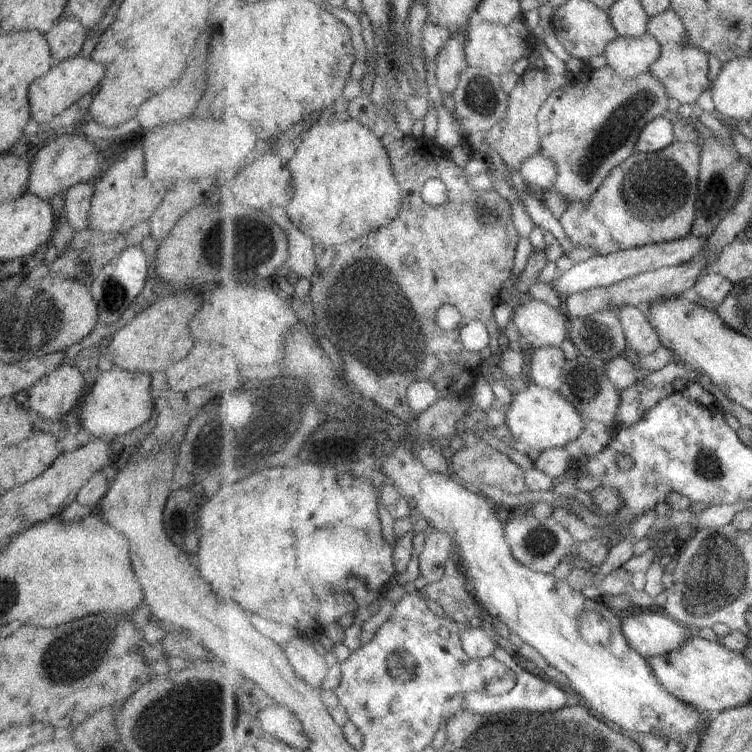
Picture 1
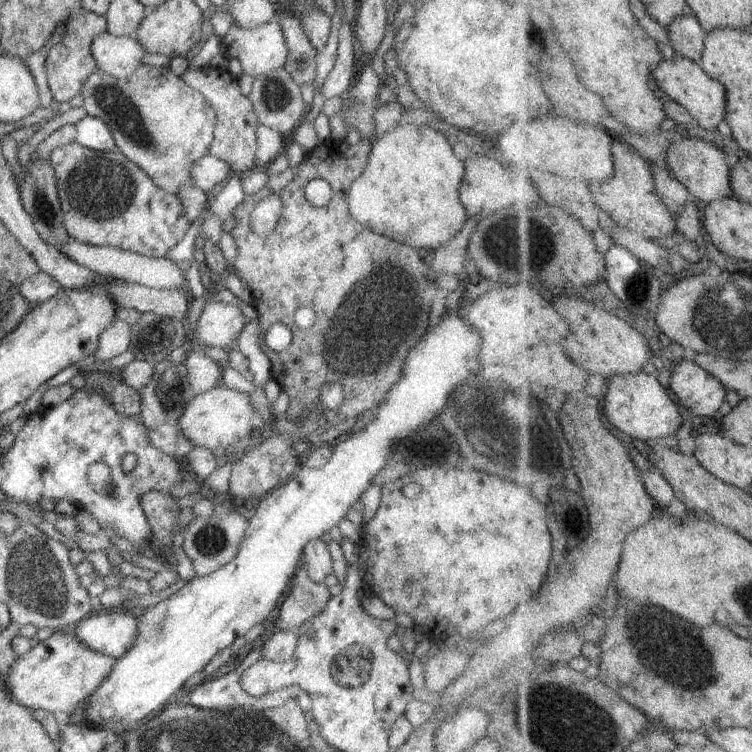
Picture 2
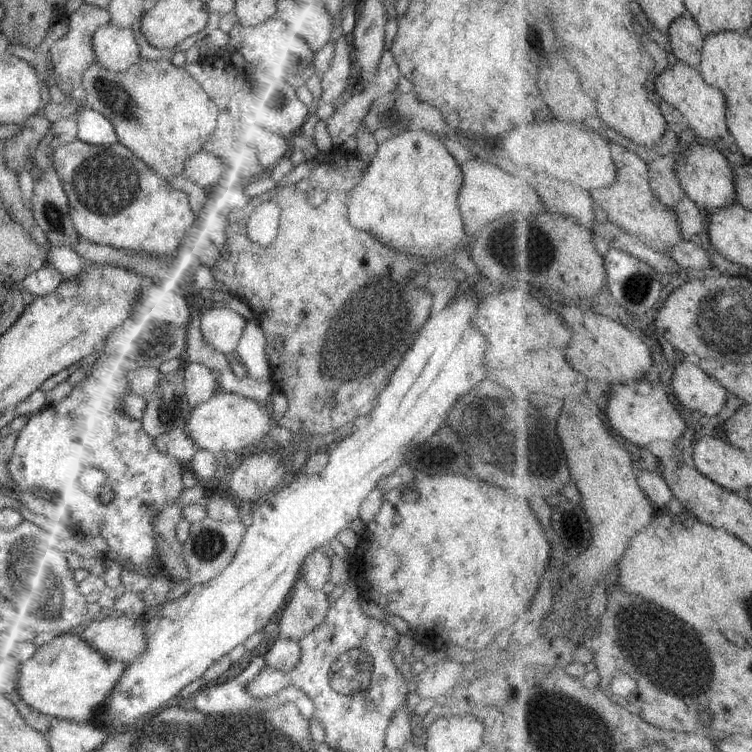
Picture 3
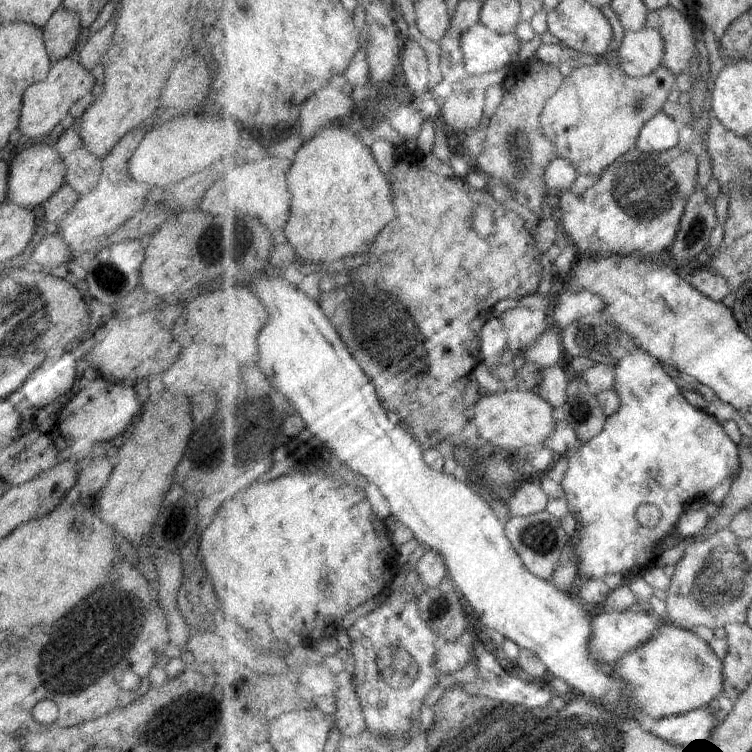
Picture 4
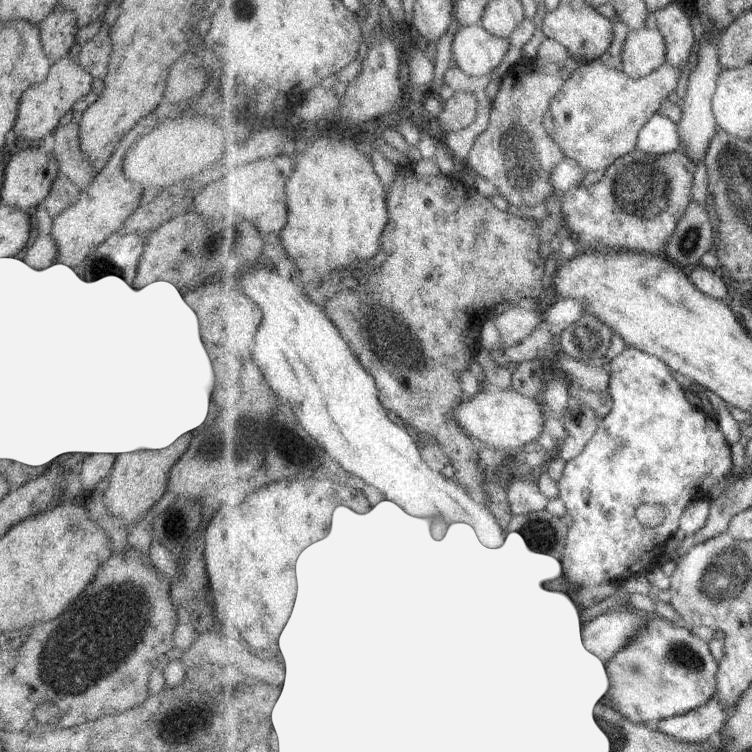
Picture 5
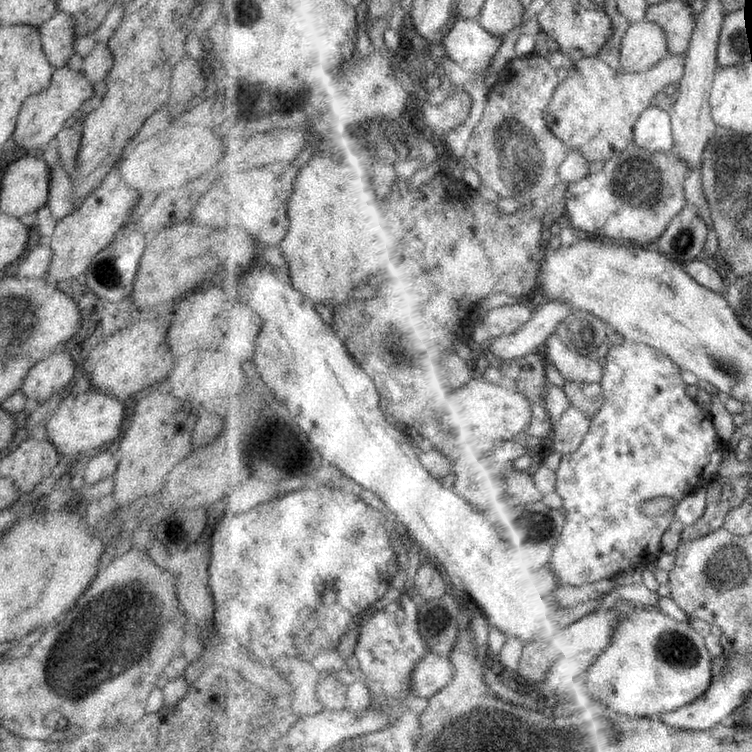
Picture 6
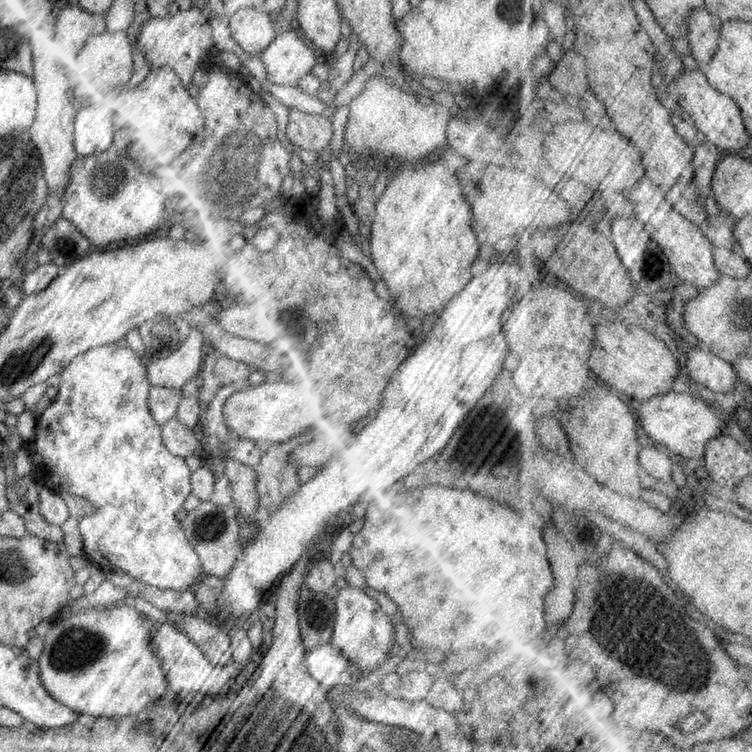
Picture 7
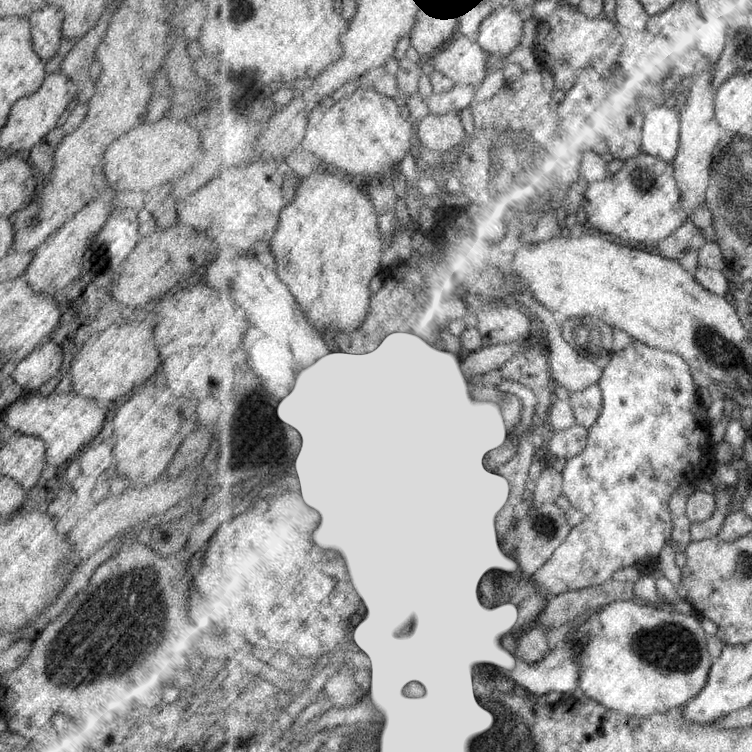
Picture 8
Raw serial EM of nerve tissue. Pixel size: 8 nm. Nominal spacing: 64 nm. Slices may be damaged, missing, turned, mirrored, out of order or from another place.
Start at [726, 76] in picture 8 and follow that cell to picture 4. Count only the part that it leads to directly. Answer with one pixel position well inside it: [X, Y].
[743, 34]

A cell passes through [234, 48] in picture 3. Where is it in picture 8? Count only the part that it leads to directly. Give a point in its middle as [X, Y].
[465, 61]

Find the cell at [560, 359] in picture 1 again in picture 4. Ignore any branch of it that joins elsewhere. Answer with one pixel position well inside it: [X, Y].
[555, 384]

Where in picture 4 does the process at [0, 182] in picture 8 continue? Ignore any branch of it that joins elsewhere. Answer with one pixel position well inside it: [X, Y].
[35, 174]

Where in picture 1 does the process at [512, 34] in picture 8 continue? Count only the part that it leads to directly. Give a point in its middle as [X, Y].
[503, 7]

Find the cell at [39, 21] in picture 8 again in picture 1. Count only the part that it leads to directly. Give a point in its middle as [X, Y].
[66, 38]

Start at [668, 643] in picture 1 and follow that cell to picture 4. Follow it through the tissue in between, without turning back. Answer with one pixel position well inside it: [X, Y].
[616, 632]

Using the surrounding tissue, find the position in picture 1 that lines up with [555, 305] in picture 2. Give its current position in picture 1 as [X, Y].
[196, 305]

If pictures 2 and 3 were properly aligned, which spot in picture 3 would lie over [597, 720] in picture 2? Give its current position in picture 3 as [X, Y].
[595, 725]

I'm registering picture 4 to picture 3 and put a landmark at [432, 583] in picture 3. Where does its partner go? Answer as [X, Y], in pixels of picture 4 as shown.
[317, 578]

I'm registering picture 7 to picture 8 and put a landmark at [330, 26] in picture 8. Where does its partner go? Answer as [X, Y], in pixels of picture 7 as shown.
[420, 26]

